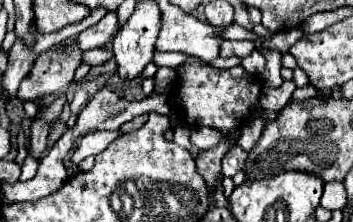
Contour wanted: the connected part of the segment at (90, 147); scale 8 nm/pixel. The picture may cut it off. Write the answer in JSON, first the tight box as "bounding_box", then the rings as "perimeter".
{"bounding_box":[67,132,120,178],"perimeter":[[[92,132],[92,134],[86,134],[82,136],[80,144],[76,146],[74,150],[74,156],[72,156],[72,166],[67,168],[67,178],[71,178],[76,172],[78,172],[78,164],[86,158],[86,156],[96,156],[100,154],[114,138],[118,138],[120,132]]]}

